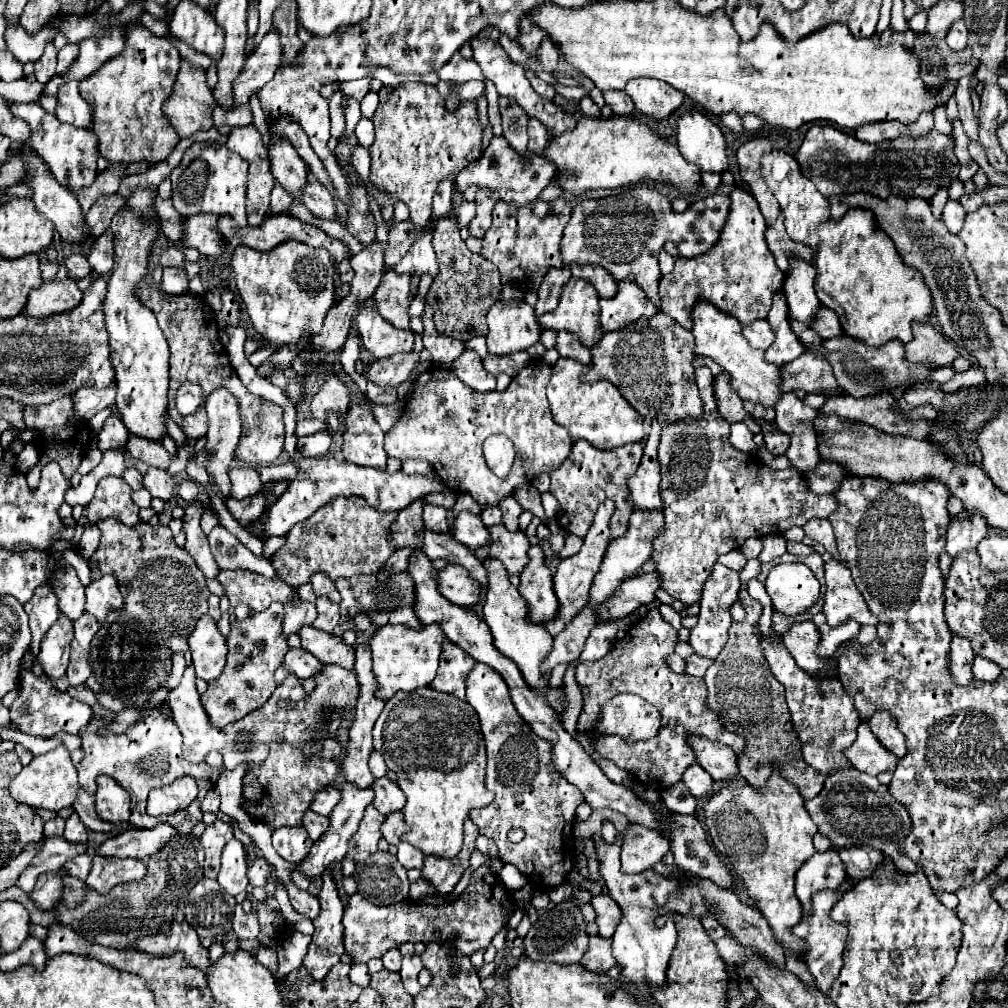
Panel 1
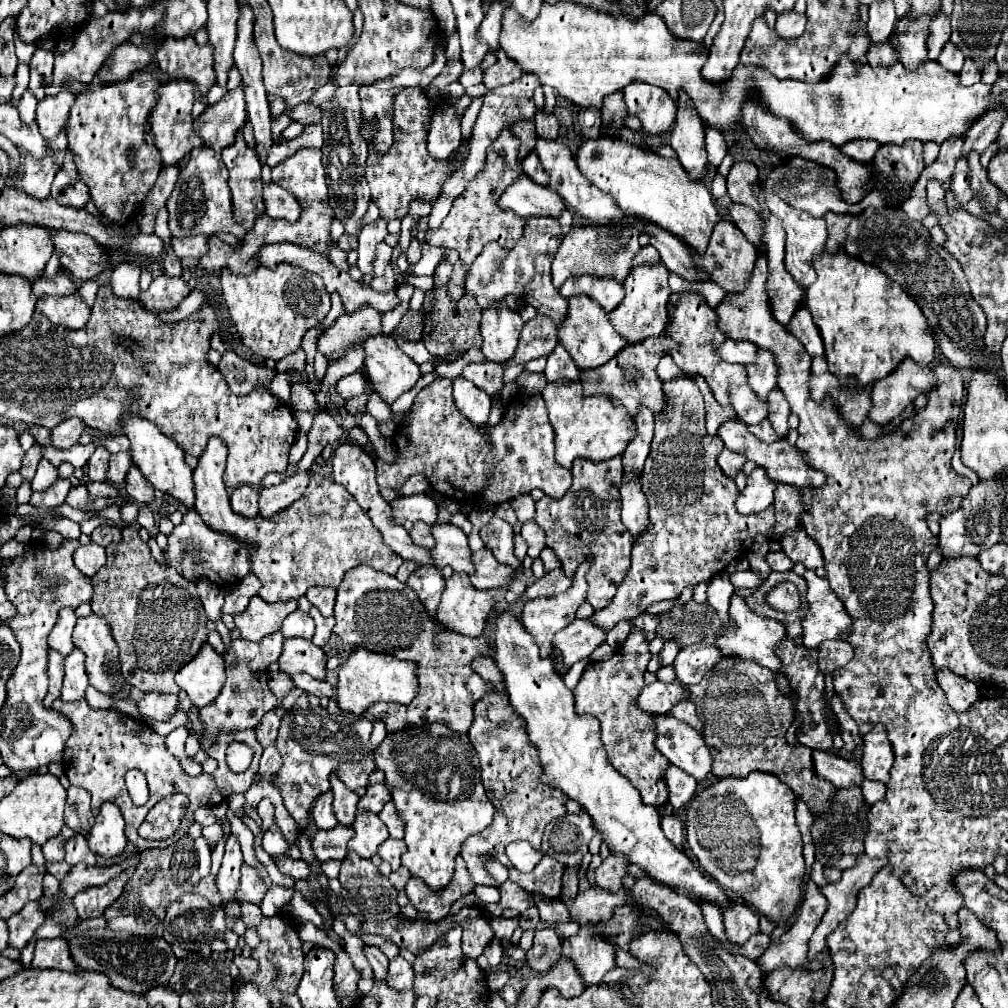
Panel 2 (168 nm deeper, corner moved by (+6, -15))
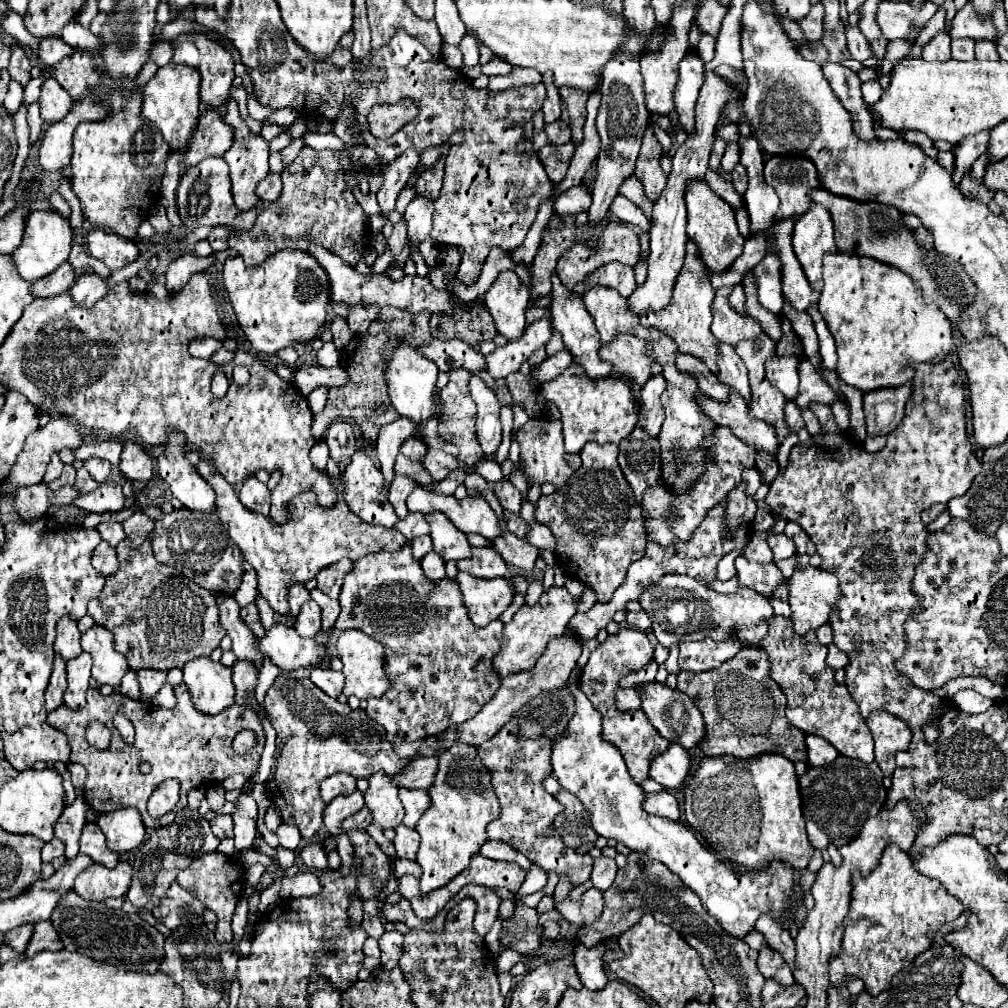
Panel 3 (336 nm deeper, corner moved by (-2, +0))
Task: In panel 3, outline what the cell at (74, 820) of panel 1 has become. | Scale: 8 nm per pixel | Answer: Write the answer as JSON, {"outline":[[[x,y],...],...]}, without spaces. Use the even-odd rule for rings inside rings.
{"outline":[[[85,824],[79,842],[81,842],[81,852],[87,854],[89,858],[93,858],[93,862],[109,866],[109,868],[117,866],[119,854],[115,854],[107,848],[105,836],[97,824]]]}

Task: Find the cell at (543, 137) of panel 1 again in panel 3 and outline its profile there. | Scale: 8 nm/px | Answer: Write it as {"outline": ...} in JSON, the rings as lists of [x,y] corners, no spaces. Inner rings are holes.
{"outline":[[[571,142],[563,144],[563,146],[553,146],[553,144],[547,144],[543,146],[537,154],[541,158],[541,162],[545,164],[545,170],[547,170],[547,176],[559,184],[565,174],[567,174],[567,168],[569,168],[569,162],[573,158],[573,152],[575,152],[575,146]]]}

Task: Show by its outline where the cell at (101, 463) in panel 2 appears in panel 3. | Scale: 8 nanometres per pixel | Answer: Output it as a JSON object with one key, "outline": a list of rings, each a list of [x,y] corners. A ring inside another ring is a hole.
{"outline":[[[97,456],[87,458],[83,466],[89,470],[89,474],[91,474],[91,476],[93,476],[97,482],[103,482],[103,480],[109,476],[109,470],[111,470],[111,464],[109,464],[107,460],[97,458]]]}

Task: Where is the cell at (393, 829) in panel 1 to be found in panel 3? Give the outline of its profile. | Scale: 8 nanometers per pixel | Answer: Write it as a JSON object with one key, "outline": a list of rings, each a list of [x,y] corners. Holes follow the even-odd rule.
{"outline":[[[399,824],[395,828],[395,840],[393,840],[395,848],[397,848],[397,856],[399,858],[409,858],[415,860],[417,850],[419,850],[419,836],[415,830]]]}

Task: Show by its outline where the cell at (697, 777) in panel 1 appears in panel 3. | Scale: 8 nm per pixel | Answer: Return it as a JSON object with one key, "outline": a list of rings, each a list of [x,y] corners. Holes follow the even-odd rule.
{"outline":[[[669,744],[667,752],[657,756],[651,764],[649,776],[667,790],[681,788],[691,772],[691,756],[677,744]]]}

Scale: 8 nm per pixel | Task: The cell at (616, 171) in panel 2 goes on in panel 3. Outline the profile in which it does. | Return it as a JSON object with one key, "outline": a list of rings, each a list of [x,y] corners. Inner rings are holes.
{"outline":[[[689,180],[685,190],[685,204],[687,204],[687,236],[697,244],[703,262],[713,272],[723,272],[743,252],[745,242],[735,222],[735,210],[721,196],[717,196],[705,180]]]}

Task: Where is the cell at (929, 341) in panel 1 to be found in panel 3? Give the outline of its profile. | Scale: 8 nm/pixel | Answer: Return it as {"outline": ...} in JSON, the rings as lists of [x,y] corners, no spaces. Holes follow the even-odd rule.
{"outline":[[[911,380],[897,388],[877,388],[873,392],[865,392],[863,408],[867,420],[867,434],[873,436],[893,432],[905,416],[905,402],[909,400],[911,392]]]}

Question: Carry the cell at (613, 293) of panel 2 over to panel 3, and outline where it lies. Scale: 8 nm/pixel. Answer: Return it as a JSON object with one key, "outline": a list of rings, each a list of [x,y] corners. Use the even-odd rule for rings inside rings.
{"outline":[[[609,262],[601,268],[597,268],[595,272],[591,272],[589,276],[585,276],[585,280],[581,284],[577,284],[573,290],[577,294],[585,294],[589,288],[593,288],[595,284],[607,286],[607,288],[615,288],[623,298],[631,296],[635,284],[635,274],[633,268],[621,262]]]}

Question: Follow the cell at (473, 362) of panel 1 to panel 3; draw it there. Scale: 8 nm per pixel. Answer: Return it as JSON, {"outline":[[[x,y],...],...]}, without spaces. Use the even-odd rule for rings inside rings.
{"outline":[[[471,376],[469,392],[473,402],[477,404],[477,438],[483,446],[485,456],[491,456],[497,452],[497,446],[501,442],[501,404],[497,400],[497,394],[479,376]]]}

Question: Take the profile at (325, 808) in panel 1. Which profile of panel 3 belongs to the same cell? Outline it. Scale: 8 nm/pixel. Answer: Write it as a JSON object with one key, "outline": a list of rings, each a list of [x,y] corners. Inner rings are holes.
{"outline":[[[333,774],[321,782],[321,798],[329,804],[333,798],[341,794],[349,794],[355,790],[355,778],[349,774]]]}

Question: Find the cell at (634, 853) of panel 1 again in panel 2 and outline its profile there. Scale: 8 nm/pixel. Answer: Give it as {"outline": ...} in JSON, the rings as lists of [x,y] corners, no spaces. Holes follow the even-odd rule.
{"outline":[[[609,855],[595,869],[595,883],[597,883],[597,887],[601,887],[601,889],[605,889],[609,893],[621,891],[623,875],[627,875],[625,867],[627,867],[627,859],[623,855]]]}

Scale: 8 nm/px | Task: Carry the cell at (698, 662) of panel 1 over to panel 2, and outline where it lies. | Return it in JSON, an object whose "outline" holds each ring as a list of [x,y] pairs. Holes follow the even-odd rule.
{"outline":[[[655,681],[655,683],[645,685],[641,689],[641,695],[637,697],[637,705],[641,709],[645,709],[647,713],[661,713],[661,715],[665,715],[681,699],[687,699],[687,693],[683,691],[683,685],[679,681],[675,681],[671,685]]]}

